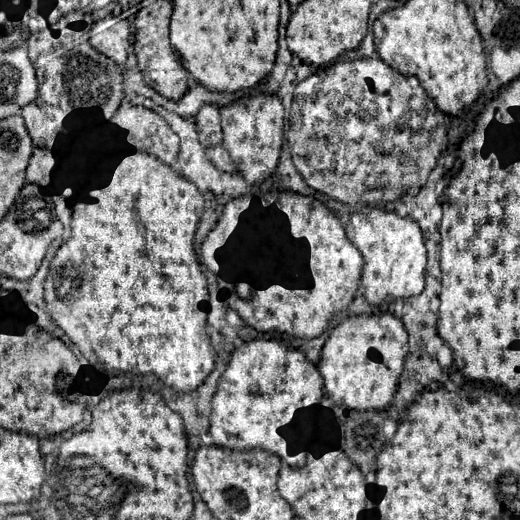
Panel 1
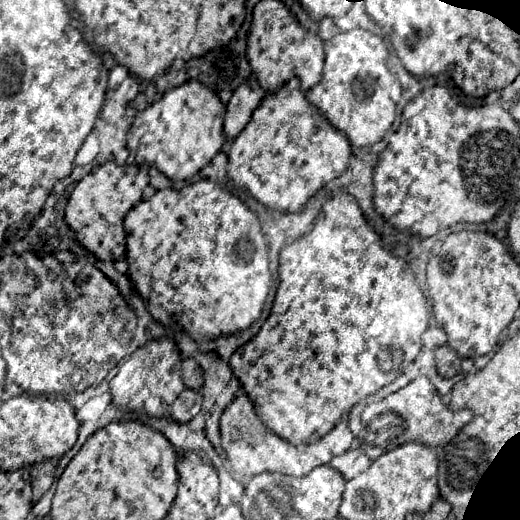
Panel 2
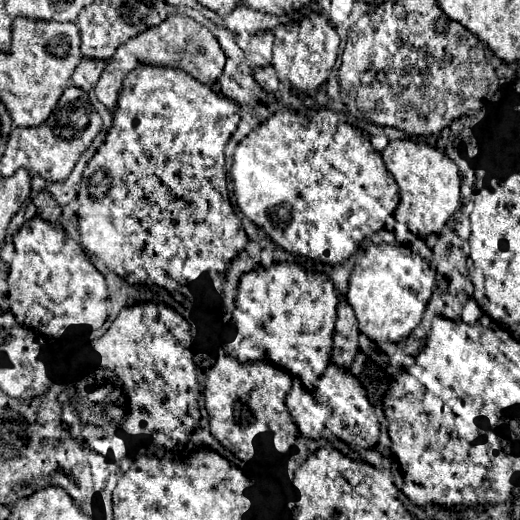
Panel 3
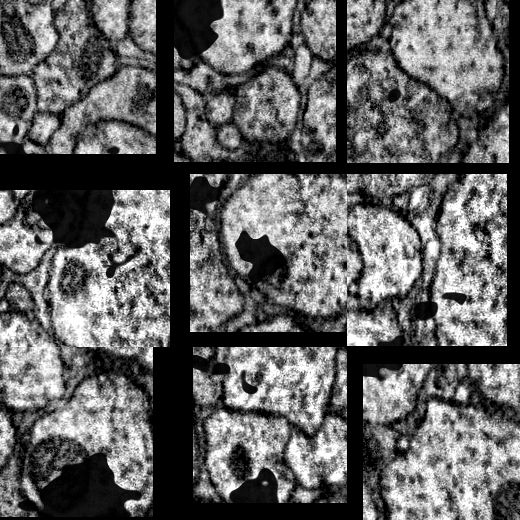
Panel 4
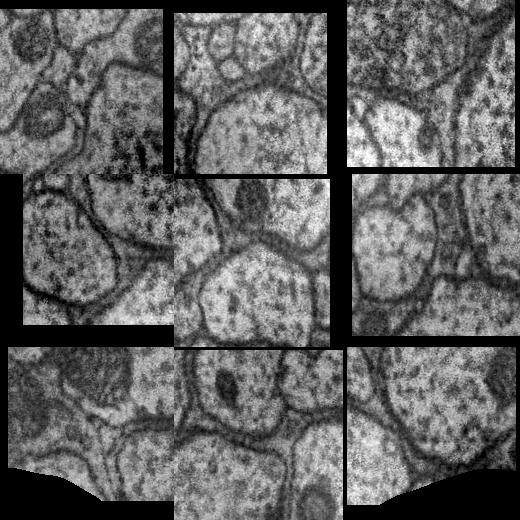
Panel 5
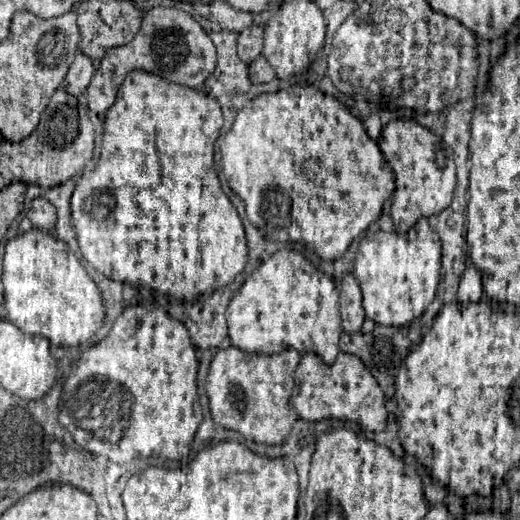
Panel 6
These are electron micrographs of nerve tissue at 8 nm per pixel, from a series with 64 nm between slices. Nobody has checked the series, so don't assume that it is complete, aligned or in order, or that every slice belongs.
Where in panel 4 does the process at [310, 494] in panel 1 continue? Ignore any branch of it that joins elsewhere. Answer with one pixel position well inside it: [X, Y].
[338, 455]

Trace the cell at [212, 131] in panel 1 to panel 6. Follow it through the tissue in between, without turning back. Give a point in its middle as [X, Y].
[250, 42]

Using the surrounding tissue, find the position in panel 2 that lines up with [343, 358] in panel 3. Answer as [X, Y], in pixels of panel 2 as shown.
[250, 94]

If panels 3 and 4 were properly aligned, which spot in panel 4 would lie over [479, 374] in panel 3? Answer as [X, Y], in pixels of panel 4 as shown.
[475, 458]

